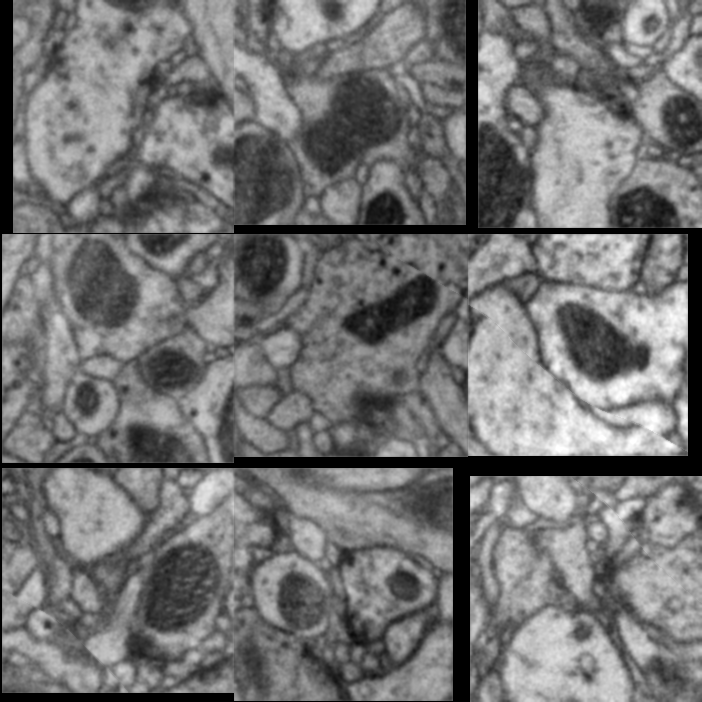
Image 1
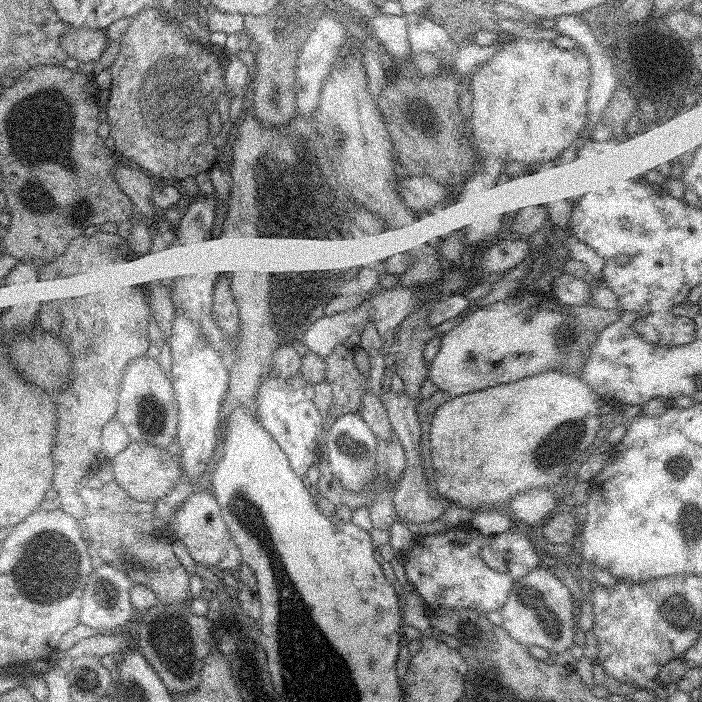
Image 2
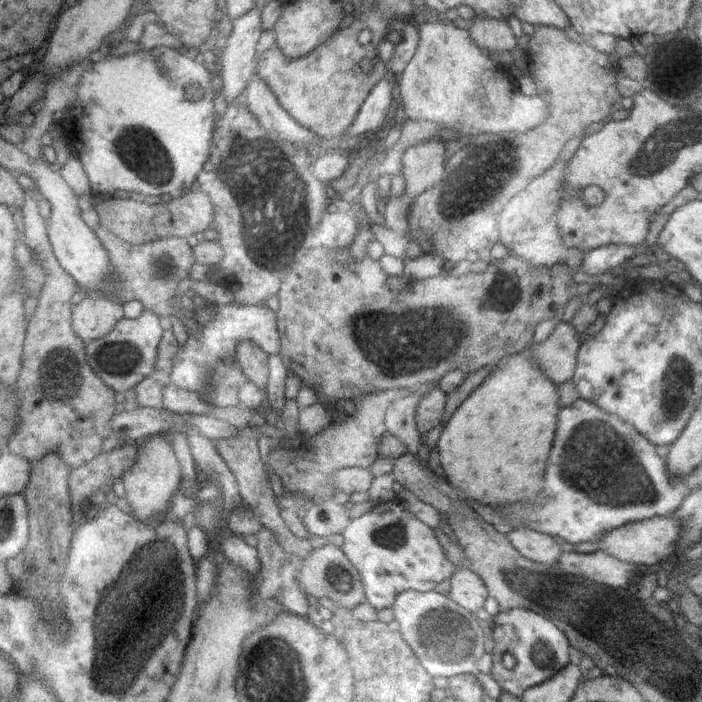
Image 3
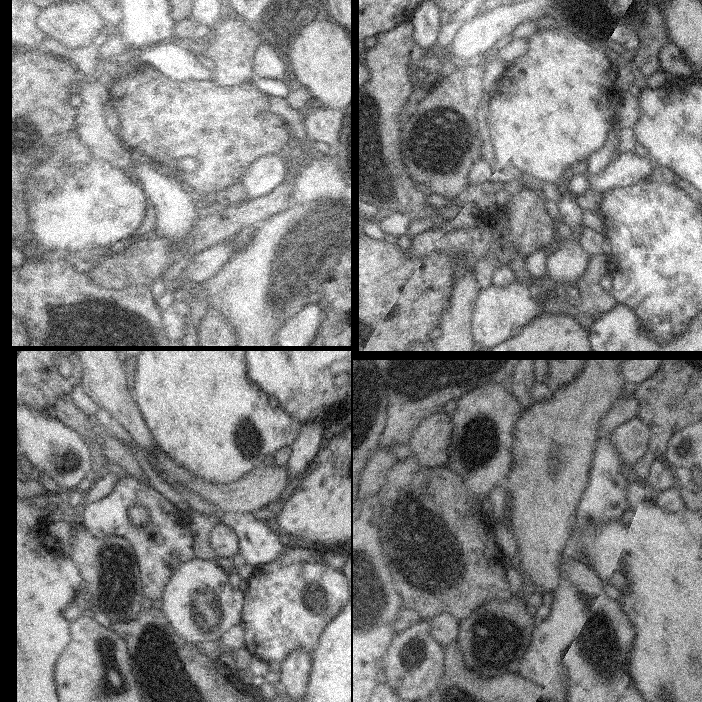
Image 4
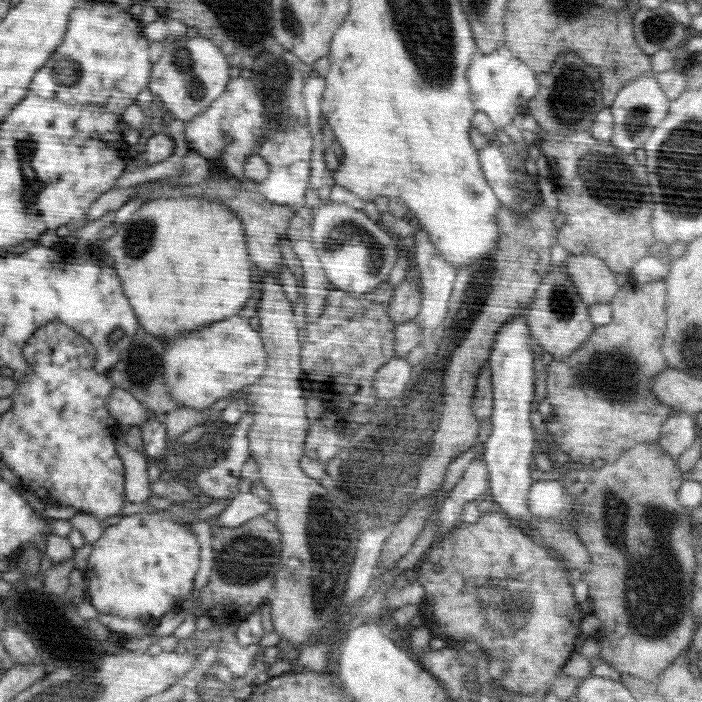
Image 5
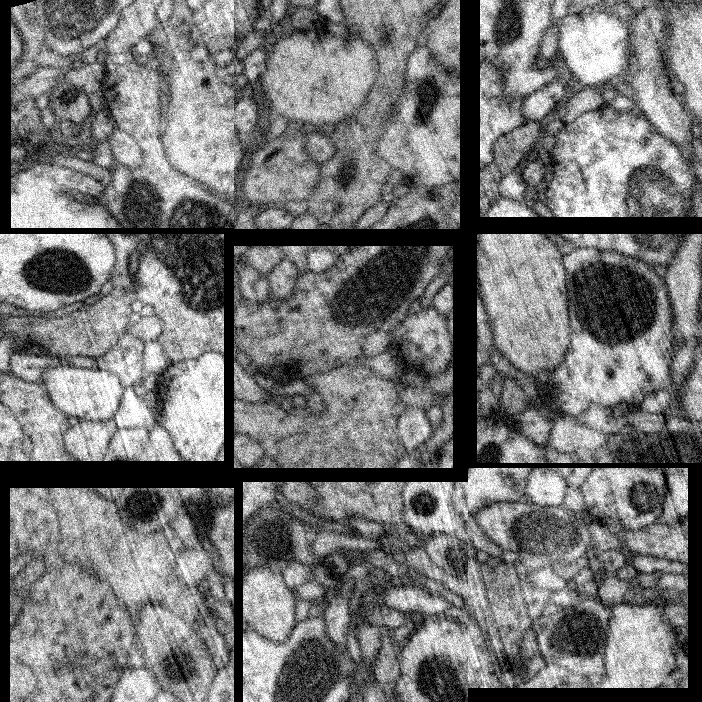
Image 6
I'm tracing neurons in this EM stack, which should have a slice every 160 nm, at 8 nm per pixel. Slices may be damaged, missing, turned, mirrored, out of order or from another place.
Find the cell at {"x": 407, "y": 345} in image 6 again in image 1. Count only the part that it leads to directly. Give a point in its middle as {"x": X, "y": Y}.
{"x": 461, "y": 347}

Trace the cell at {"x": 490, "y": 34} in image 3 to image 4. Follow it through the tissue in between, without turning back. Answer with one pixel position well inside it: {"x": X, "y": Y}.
{"x": 367, "y": 159}

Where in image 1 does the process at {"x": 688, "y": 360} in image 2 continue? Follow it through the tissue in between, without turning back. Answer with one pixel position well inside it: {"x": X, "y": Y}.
{"x": 601, "y": 349}

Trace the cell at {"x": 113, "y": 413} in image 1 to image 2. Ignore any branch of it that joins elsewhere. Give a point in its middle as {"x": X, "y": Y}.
{"x": 106, "y": 606}

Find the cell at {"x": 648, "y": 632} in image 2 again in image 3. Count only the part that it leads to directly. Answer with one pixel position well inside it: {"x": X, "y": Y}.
{"x": 538, "y": 645}

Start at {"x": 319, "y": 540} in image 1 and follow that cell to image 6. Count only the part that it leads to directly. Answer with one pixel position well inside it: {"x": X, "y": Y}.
{"x": 546, "y": 487}

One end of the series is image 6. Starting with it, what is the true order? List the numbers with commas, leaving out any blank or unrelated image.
6, 3, 1, 4, 5, 2

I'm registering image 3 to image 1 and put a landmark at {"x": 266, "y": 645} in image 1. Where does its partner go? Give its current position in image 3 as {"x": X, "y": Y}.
{"x": 392, "y": 670}

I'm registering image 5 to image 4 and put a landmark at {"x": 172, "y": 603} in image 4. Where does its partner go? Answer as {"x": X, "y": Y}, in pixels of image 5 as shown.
{"x": 223, "y": 82}

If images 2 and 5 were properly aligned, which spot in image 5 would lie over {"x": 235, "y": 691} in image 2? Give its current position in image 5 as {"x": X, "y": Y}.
{"x": 509, "y": 32}

